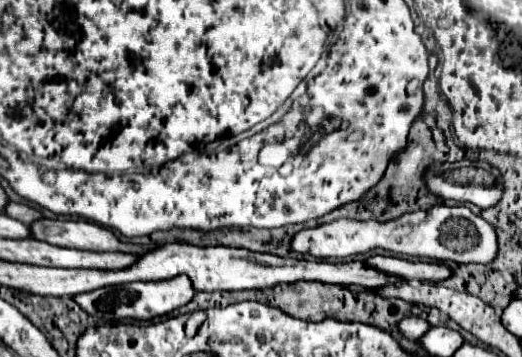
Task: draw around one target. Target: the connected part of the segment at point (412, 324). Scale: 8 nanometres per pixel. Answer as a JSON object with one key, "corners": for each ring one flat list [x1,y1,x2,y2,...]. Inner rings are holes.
{"corners":[[404,317,404,321,400,321,398,325,400,335,408,339,418,339,422,333,426,333,426,329,430,329,430,325,420,317]]}

